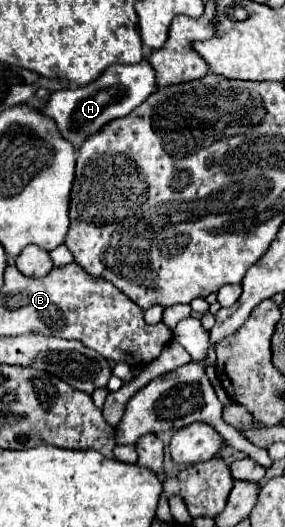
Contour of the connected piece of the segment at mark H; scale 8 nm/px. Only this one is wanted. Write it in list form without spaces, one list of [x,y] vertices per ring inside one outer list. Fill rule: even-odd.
[[[146,60],[130,66],[114,64],[88,86],[54,92],[46,106],[42,108],[42,114],[56,122],[56,128],[64,140],[68,140],[74,148],[80,148],[90,134],[96,134],[112,120],[130,114],[138,104],[142,104],[152,94],[154,88],[156,88],[154,70],[148,66]]]

